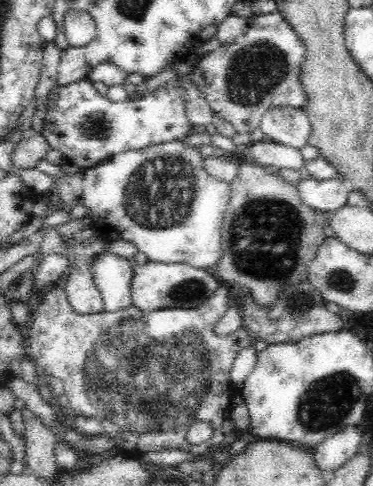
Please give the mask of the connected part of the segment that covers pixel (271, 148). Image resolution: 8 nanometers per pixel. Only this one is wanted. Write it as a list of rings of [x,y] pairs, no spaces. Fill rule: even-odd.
[[[253,142],[253,146],[245,148],[249,158],[261,166],[273,166],[279,170],[301,170],[307,160],[303,160],[299,148],[291,148],[285,144],[275,144],[275,142]]]

